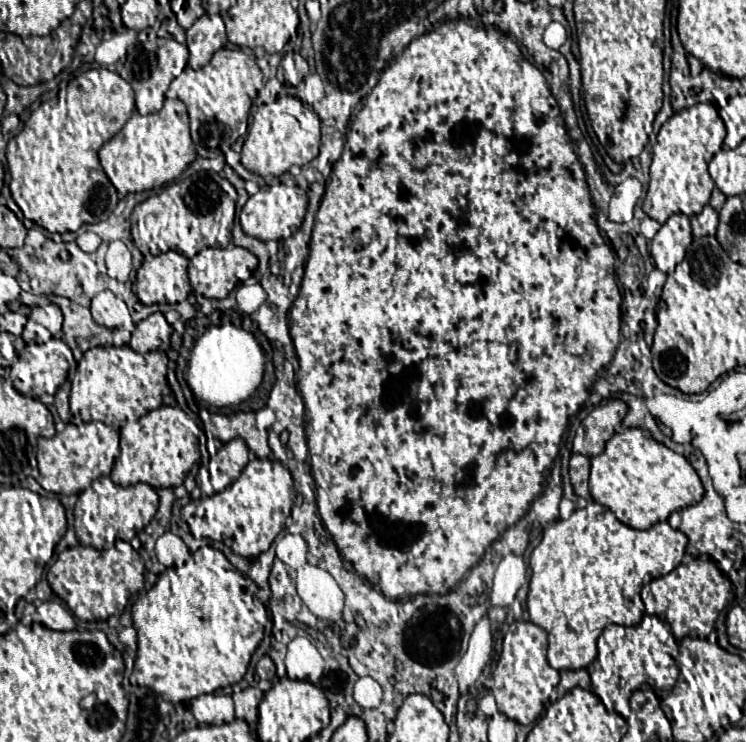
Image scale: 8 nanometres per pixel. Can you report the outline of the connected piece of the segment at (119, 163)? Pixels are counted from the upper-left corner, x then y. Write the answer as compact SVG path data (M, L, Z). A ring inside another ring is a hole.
M178 98L166 100L162 110L156 114L142 116L134 112L126 126L100 150L100 164L114 188L118 190L119 199L126 197L130 192L152 190L172 182L184 172L184 168L194 158L196 152L190 138L188 112Z

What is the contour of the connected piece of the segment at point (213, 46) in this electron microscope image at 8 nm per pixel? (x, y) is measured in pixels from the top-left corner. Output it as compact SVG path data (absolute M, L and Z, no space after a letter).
M220 15L200 16L188 30L186 30L186 46L190 50L188 66L200 70L210 62L214 52L224 46L227 41L226 27Z

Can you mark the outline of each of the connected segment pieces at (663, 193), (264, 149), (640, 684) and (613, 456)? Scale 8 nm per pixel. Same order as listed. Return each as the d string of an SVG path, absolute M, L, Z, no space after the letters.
M694 104L682 112L676 112L662 124L657 134L658 142L652 147L650 181L642 206L652 220L664 224L678 212L686 216L700 214L714 190L714 180L708 174L708 162L722 148L724 138L726 128L714 104Z
M280 97L274 105L262 105L254 113L242 148L242 164L258 176L280 176L288 172L290 166L304 166L316 158L320 134L321 122L314 111L306 110L295 97Z
M644 616L636 626L608 626L598 638L598 656L588 666L592 678L592 692L604 702L608 712L618 712L628 718L628 700L634 690L654 690L658 698L666 698L680 674L675 657L679 655L679 644L670 626L656 616Z
M626 428L608 440L602 454L592 456L590 494L594 502L612 510L622 524L646 530L656 522L668 520L674 510L700 502L704 488L682 454L656 442L648 430Z

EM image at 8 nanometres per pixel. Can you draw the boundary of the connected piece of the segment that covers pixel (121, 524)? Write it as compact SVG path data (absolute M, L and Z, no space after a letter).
M103 476L96 479L78 496L78 502L73 510L74 530L80 544L104 550L112 547L117 538L130 542L154 518L156 510L158 510L158 494L152 486L138 482L122 488L115 485L110 477Z

